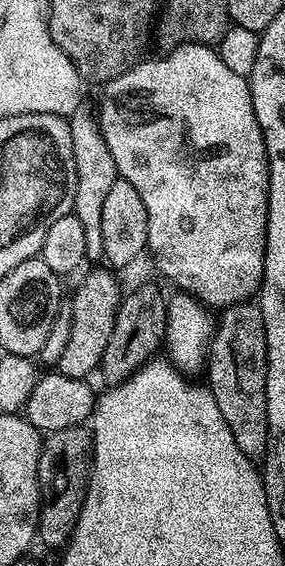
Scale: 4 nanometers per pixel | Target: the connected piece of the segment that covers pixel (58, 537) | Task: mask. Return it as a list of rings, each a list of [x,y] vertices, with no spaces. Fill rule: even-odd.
[[[83,424],[72,428],[51,430],[42,439],[42,455],[38,465],[38,491],[42,494],[42,504],[38,511],[38,532],[36,535],[39,543],[46,546],[65,547],[74,535],[78,526],[80,512],[84,508],[86,485],[90,482],[90,467],[94,453],[94,436],[89,425]]]

